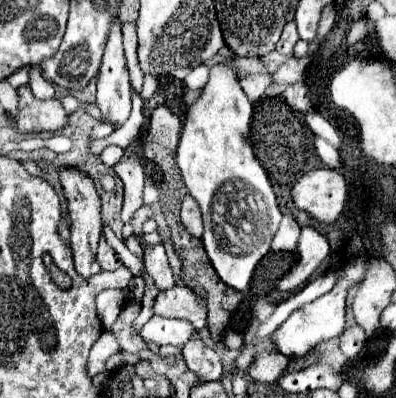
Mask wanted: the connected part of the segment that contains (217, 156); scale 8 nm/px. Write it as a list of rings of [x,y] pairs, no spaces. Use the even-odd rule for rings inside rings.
[[[228,64],[212,66],[210,80],[204,86],[204,94],[188,108],[186,122],[180,134],[180,144],[176,150],[176,160],[188,194],[198,202],[204,214],[204,248],[208,252],[208,258],[220,280],[238,292],[244,292],[248,288],[256,264],[270,252],[270,242],[282,220],[282,212],[278,208],[272,184],[250,146],[250,118],[252,104],[240,88],[234,70]]]

